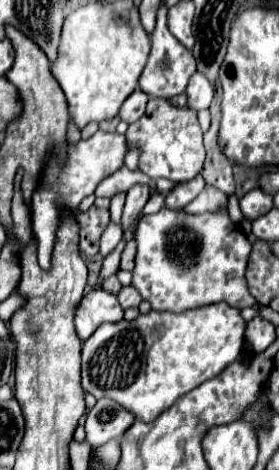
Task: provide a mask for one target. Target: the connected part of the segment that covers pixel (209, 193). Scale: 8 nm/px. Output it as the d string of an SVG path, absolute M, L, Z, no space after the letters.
M205 188L201 192L201 196L197 196L197 200L193 200L185 210L189 214L201 214L201 212L207 212L207 210L219 210L219 208L227 208L227 194L223 194L221 190L215 190L215 188Z

